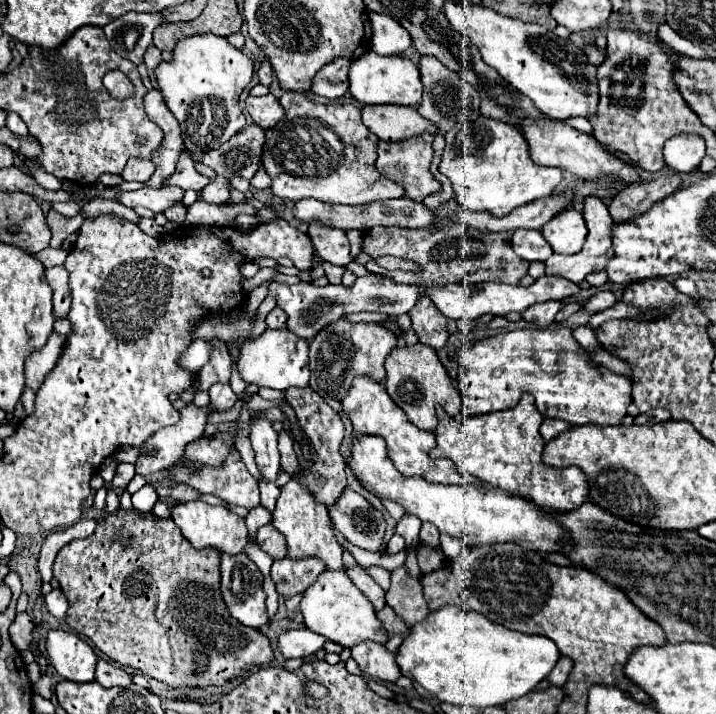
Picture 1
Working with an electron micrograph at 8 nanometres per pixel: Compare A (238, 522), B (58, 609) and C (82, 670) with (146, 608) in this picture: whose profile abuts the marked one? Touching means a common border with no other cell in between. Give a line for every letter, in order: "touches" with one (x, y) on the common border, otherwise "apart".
A: touches (189, 542)
B: touches (66, 600)
C: touches (78, 634)

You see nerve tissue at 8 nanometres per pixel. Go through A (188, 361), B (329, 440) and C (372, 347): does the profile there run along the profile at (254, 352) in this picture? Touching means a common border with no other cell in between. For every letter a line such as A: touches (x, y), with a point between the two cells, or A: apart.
A: apart
B: touches (295, 387)
C: touches (308, 363)

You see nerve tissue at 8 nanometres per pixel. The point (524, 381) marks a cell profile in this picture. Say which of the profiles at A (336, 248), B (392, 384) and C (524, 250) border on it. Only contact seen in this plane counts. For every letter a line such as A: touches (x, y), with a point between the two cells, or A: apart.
A: apart
B: touches (461, 404)
C: apart

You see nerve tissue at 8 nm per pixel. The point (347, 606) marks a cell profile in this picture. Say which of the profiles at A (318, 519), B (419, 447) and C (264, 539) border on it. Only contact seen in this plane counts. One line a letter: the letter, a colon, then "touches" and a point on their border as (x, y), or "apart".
A: touches (335, 570)
B: apart
C: apart

